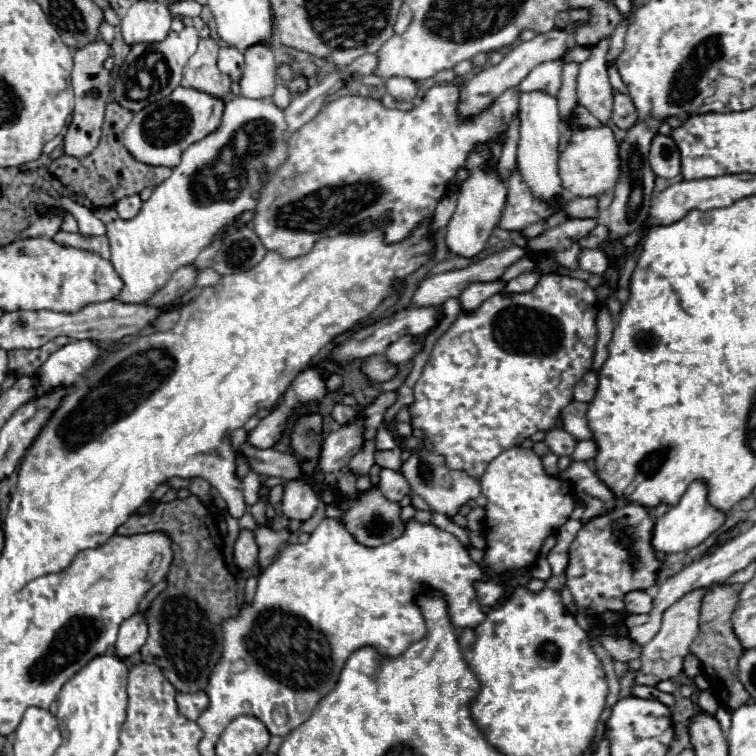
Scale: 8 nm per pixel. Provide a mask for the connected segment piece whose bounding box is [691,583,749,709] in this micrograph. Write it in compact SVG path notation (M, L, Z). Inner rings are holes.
M717 583L717 585L709 587L709 591L703 597L703 605L701 605L699 635L691 643L691 653L701 661L705 675L713 681L713 687L717 691L721 705L725 705L727 709L737 709L737 707L745 705L749 699L749 693L745 691L743 683L737 677L737 659L739 659L743 647L741 647L737 635L733 633L733 625L731 625L731 615L739 601L739 591L741 591L741 585L719 585Z

